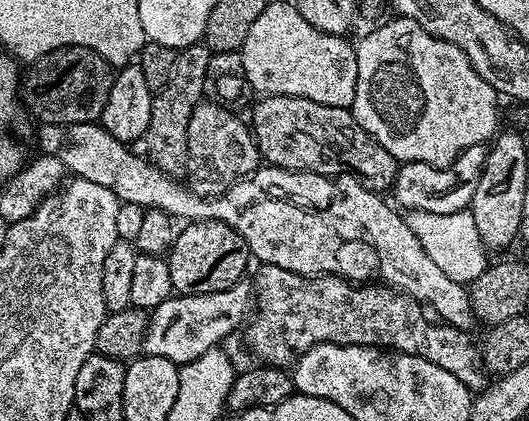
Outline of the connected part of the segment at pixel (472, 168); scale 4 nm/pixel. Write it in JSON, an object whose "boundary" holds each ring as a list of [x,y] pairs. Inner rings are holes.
{"boundary":[[[479,144],[467,148],[454,163],[448,164],[445,168],[435,168],[417,160],[401,163],[397,167],[396,180],[390,189],[391,199],[408,212],[429,212],[430,214],[463,212],[471,205],[474,190],[478,190],[478,178],[482,178],[487,157],[488,148]]]}

